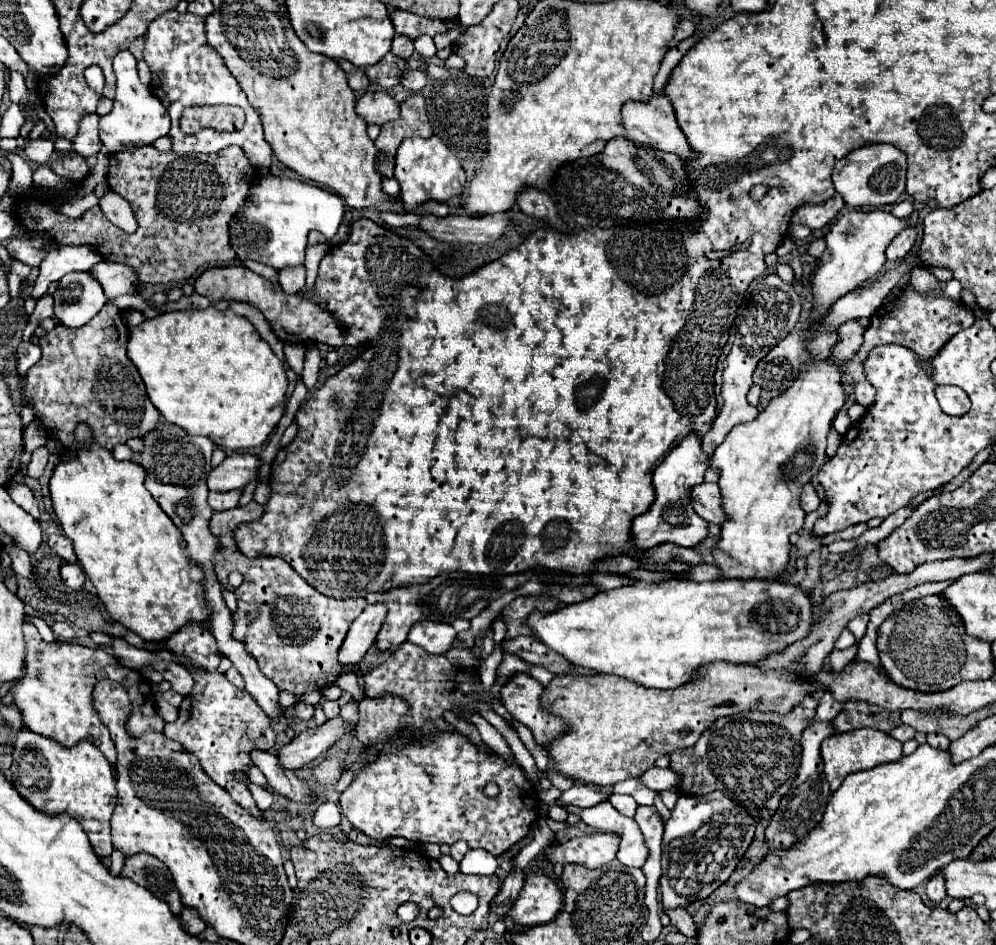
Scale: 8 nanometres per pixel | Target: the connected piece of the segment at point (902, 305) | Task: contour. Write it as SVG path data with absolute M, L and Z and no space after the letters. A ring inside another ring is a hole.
M907 287L903 289L903 297L897 297L893 301L887 301L881 309L875 311L875 315L871 317L869 327L863 333L863 345L861 349L847 361L841 361L841 367L845 369L845 373L849 377L853 377L853 395L855 401L861 403L863 407L869 407L871 401L875 399L875 393L871 393L869 383L865 381L863 375L863 361L867 357L867 353L875 347L875 345L883 345L883 343L899 343L899 345L907 345L911 347L917 355L921 355L923 359L933 357L945 343L947 339L951 339L955 333L959 333L961 329L967 329L971 323L975 321L973 313L967 311L963 305L945 299L945 297L919 297L917 293L909 291Z

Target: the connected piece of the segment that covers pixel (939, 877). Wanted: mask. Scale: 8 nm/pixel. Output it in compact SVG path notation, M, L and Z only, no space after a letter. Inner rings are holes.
M935 871L927 879L927 895L929 895L929 903L939 903L945 897L945 877L941 871Z

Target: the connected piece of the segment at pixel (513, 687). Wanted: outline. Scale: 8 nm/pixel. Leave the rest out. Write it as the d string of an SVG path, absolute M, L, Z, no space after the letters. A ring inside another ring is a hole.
M515 673L509 683L501 685L501 701L505 709L523 725L533 731L537 741L547 741L547 737L555 737L555 733L563 733L563 725L551 717L551 713L543 713L539 709L539 693L543 685L529 677L527 673Z

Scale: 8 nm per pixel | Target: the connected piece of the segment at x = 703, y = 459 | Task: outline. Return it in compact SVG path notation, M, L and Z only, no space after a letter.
M689 433L677 447L669 451L663 463L653 471L655 501L647 513L637 515L631 525L631 541L635 549L651 549L659 543L677 543L683 547L695 547L707 535L707 523L693 511L687 501L687 489L703 483L703 473L708 469L707 454L701 447L699 433Z

